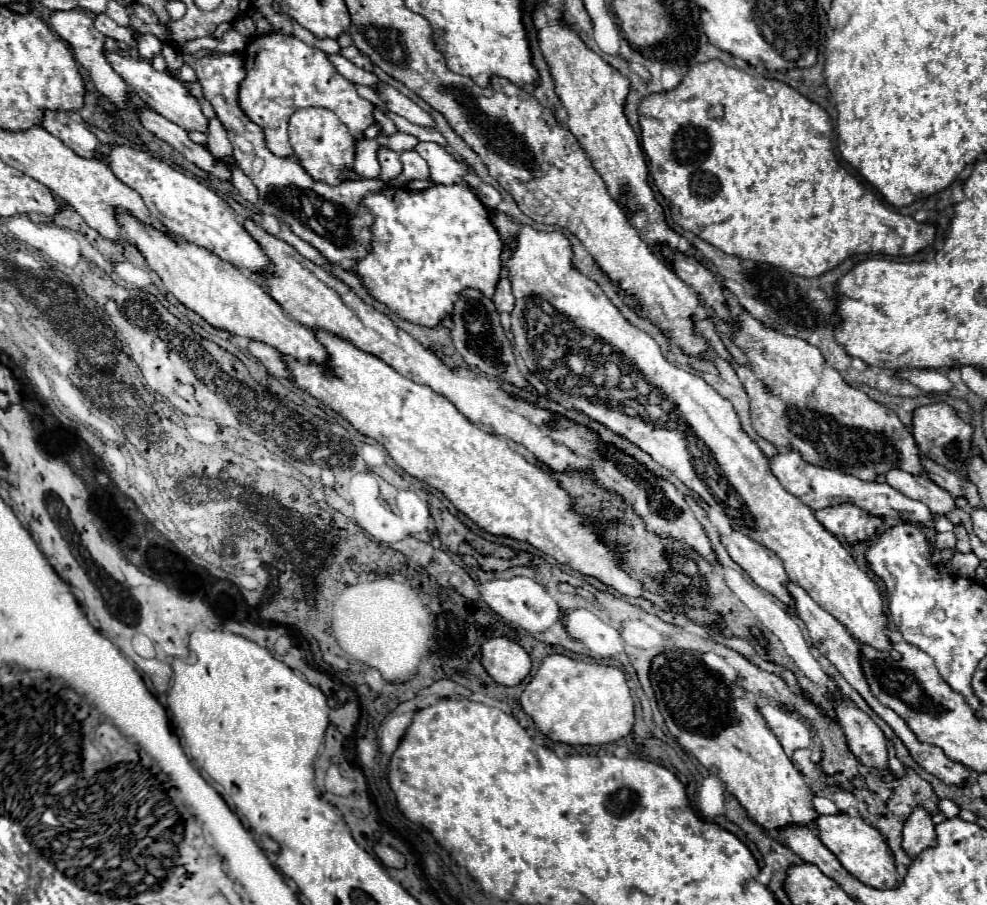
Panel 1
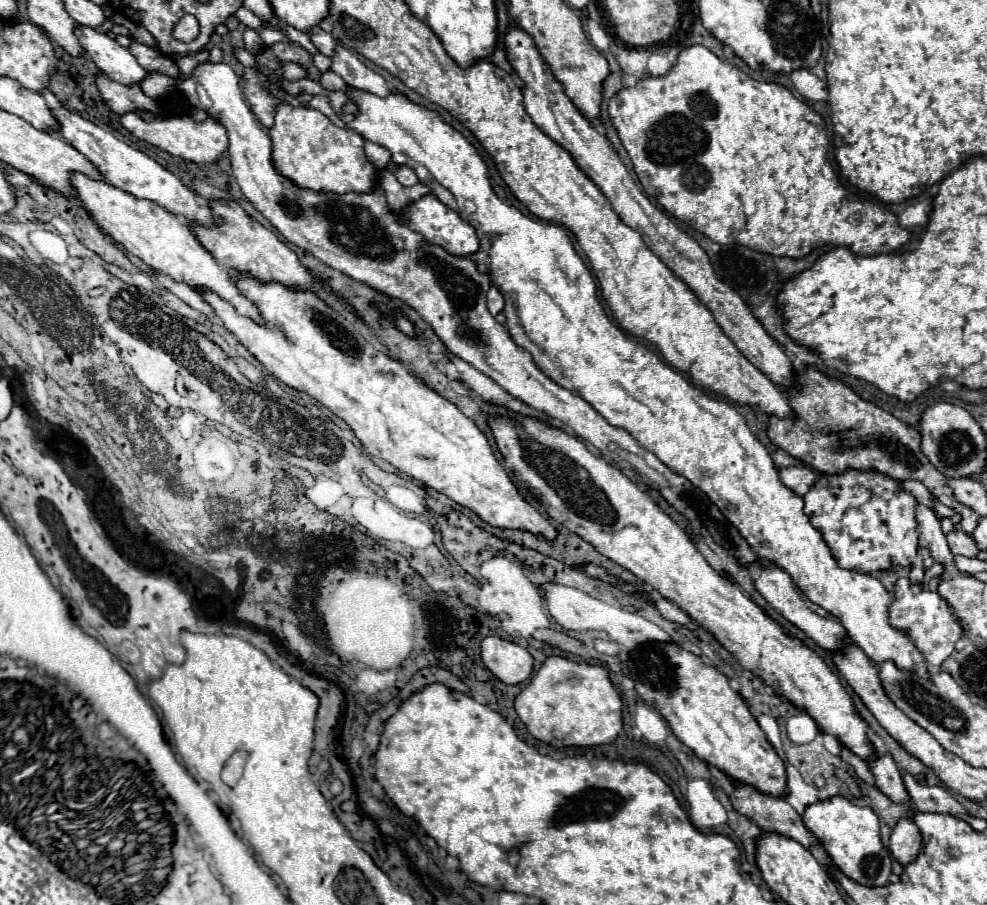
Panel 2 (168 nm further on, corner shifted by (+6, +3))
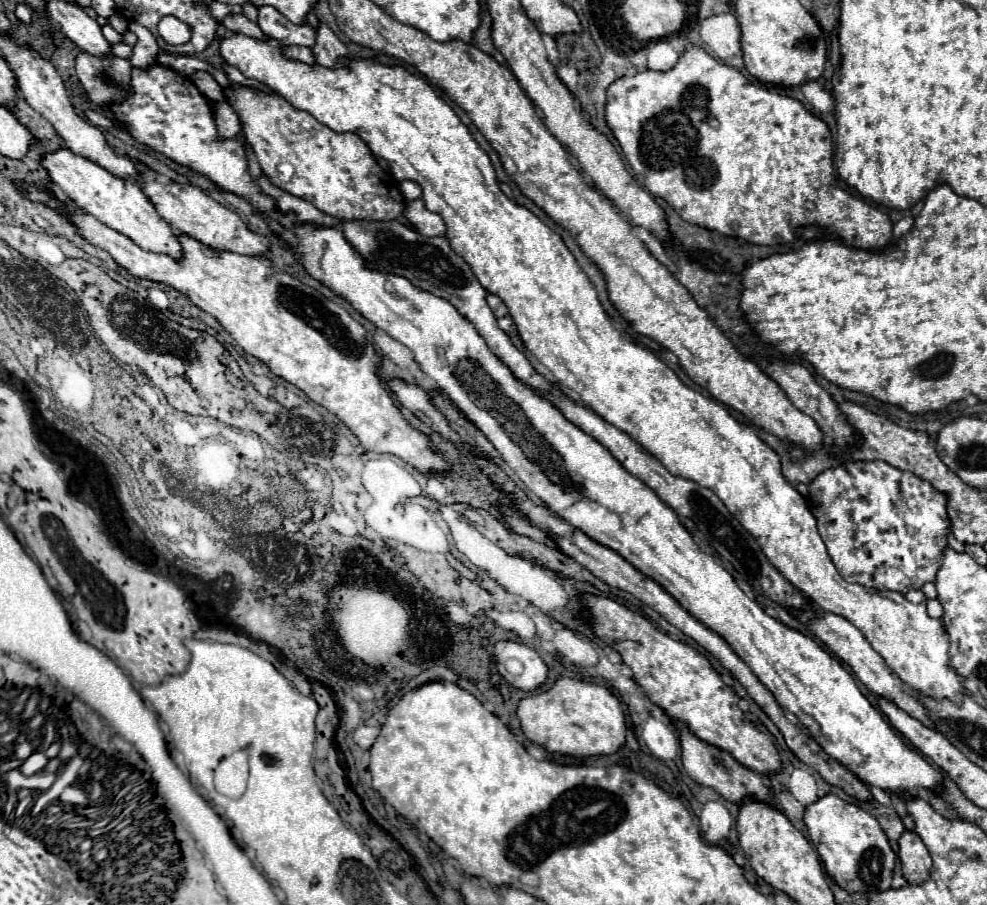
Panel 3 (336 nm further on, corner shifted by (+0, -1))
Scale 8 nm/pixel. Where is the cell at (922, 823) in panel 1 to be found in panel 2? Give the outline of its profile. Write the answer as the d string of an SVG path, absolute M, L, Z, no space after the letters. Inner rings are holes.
M901 818L897 822L897 826L893 828L893 834L891 834L889 850L891 850L893 858L903 866L911 864L919 856L919 852L921 852L921 832L915 826L915 822L911 822L907 818Z

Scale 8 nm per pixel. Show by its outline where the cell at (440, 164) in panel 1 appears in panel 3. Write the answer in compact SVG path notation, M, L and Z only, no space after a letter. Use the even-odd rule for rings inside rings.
M243 34L227 36L221 42L221 56L227 64L237 66L247 78L267 84L297 110L309 112L331 130L353 132L363 138L371 152L389 164L389 170L397 182L401 182L401 178L415 180L423 188L425 206L445 220L447 238L451 240L455 252L459 252L471 266L483 288L507 304L509 316L513 318L529 356L533 356L553 374L555 384L575 392L595 414L615 428L627 432L635 442L643 444L643 448L647 448L647 452L651 452L671 474L711 488L727 510L739 520L739 524L757 540L769 562L821 610L843 616L857 626L873 650L881 654L887 666L907 686L925 696L949 698L951 702L959 704L965 690L961 686L961 678L949 668L949 638L943 622L927 616L925 602L911 604L899 592L849 584L841 578L825 550L825 544L817 532L815 516L811 514L805 498L781 474L779 456L755 434L751 426L733 418L723 404L691 390L653 352L621 338L607 318L595 286L589 282L563 238L547 228L533 212L511 202L501 192L487 152L473 140L471 132L457 118L451 106L441 100L423 78L413 76L401 66L389 68L375 60L351 60L349 66L337 70L329 70L319 64L307 66L287 60L281 54L281 44L277 40L269 38L267 42L261 42Z

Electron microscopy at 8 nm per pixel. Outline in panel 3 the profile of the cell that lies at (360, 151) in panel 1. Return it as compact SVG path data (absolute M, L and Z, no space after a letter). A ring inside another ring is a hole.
M421 198L413 200L413 202L405 208L403 216L405 216L423 236L443 236L443 234L445 234L445 222L443 222L443 218L441 218L439 214L431 212L431 210L427 210Z

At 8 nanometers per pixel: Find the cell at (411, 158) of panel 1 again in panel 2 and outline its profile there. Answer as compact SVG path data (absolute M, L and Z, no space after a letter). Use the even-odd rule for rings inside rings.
M399 166L397 172L395 172L395 176L397 176L397 180L399 180L403 186L413 186L413 184L419 182L417 176L415 176L415 172L413 172L411 168L407 168L407 166Z

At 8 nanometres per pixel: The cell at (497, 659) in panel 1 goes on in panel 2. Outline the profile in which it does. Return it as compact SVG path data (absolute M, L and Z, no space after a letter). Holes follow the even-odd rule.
M487 636L481 642L481 658L485 666L505 684L521 684L533 672L531 654L509 640Z

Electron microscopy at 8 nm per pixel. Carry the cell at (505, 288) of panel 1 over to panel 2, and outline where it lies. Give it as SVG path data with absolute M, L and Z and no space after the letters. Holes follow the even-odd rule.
M491 286L489 292L487 292L487 308L489 308L489 312L491 312L493 316L497 316L497 314L503 310L503 306L505 306L505 302L503 302L501 292Z

